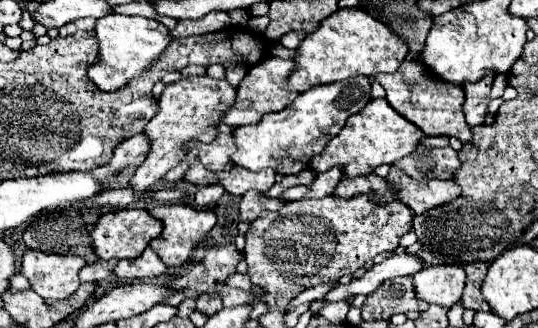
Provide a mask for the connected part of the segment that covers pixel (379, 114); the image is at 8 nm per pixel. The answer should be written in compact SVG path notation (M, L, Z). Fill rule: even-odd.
M384 98L370 100L360 112L350 116L346 126L330 140L330 144L326 144L322 154L310 160L310 168L316 172L326 172L334 166L344 166L348 178L364 176L370 174L380 164L394 164L400 158L410 156L420 146L420 140L424 136L426 134L420 128L414 128L410 120L392 110L388 100Z

